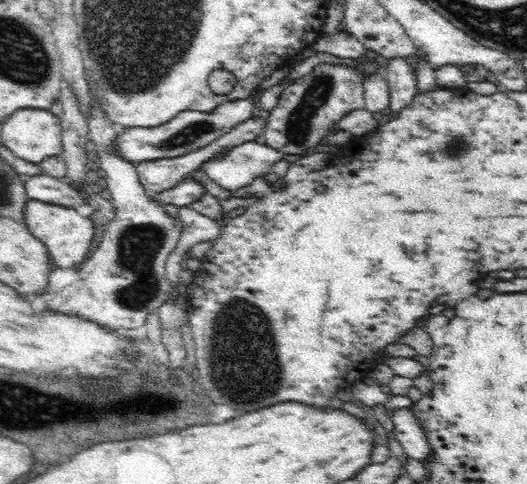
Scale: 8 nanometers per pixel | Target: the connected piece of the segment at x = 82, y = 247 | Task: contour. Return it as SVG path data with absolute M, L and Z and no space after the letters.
M29 199L25 206L25 223L28 231L46 245L54 266L58 268L76 267L87 256L92 241L96 241L96 229L92 220L68 206Z

